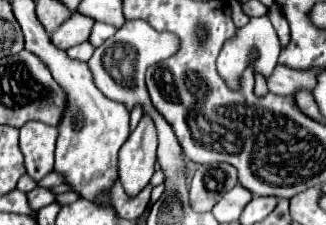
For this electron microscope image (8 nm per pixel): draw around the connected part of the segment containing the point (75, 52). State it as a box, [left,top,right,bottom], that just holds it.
[66,42,94,62]

